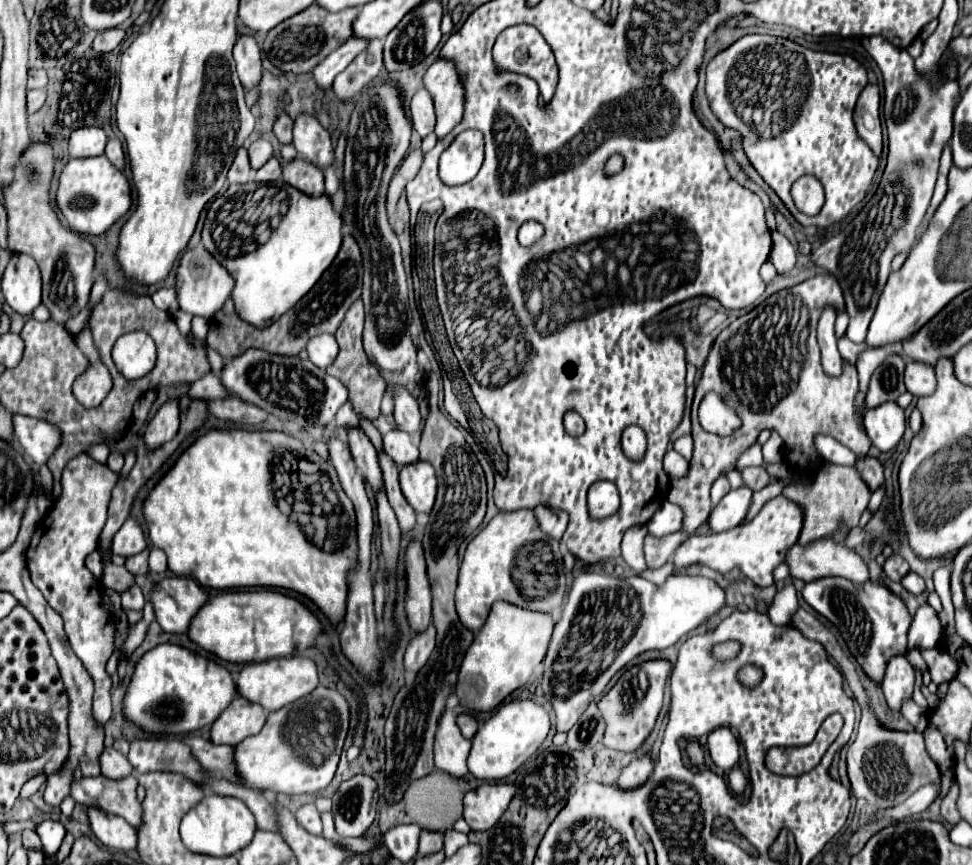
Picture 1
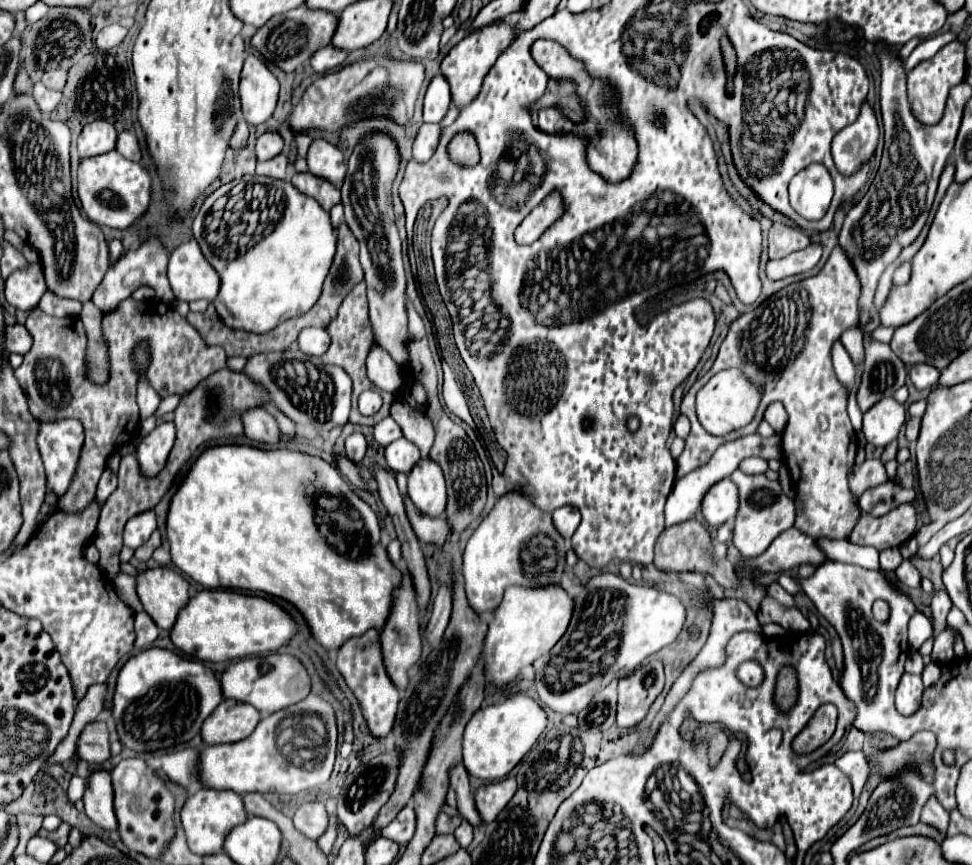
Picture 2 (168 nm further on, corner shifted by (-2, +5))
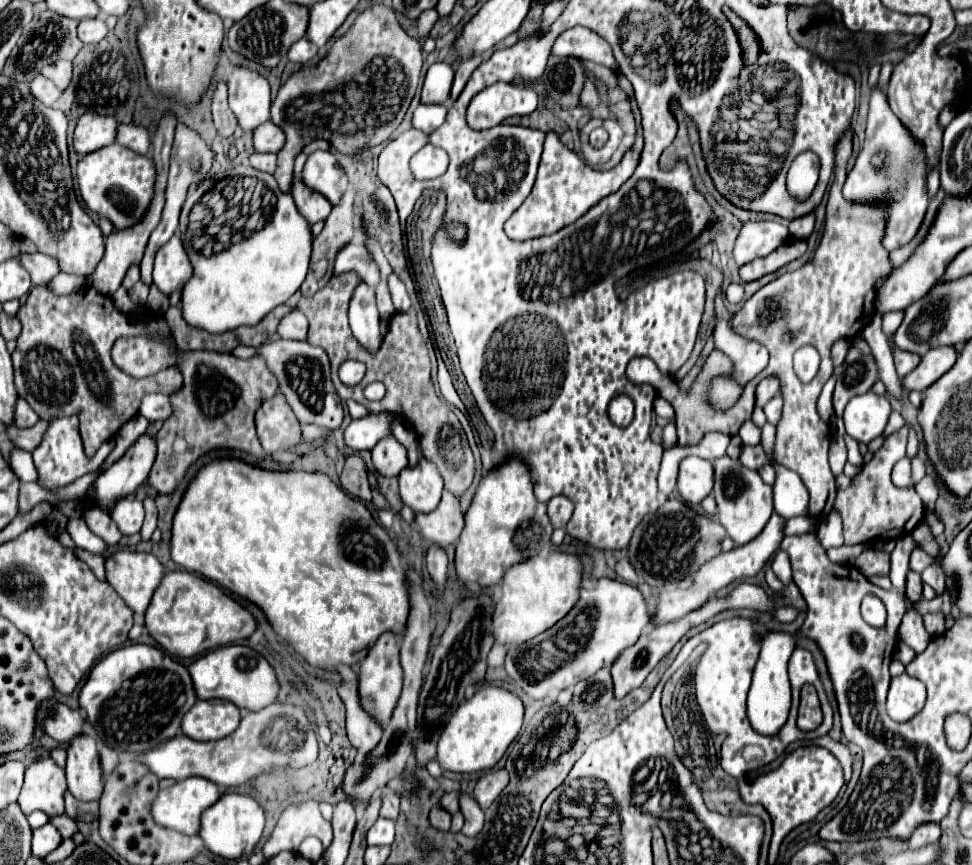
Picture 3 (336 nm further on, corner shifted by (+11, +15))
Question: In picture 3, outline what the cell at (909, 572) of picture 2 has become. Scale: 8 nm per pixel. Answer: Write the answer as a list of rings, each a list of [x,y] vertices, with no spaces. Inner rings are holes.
[[[908,571],[906,595],[908,595],[910,603],[918,603],[918,601],[922,601],[922,579],[920,579],[918,573],[910,573],[910,571]]]

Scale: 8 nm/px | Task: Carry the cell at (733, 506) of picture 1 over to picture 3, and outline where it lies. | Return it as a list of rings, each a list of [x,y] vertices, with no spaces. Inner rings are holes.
[[[686,457],[680,463],[678,473],[678,493],[686,503],[698,505],[714,485],[712,463],[700,457]]]

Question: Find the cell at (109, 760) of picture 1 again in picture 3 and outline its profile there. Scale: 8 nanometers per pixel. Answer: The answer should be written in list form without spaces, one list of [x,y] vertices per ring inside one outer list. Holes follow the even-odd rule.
[[[56,703],[54,715],[44,719],[42,729],[58,743],[68,743],[72,737],[82,733],[82,725],[84,725],[84,717],[80,715],[80,711],[70,709],[64,703]]]

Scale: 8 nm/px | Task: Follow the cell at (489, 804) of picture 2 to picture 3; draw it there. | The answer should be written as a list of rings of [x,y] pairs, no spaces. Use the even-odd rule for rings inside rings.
[[[506,769],[490,771],[478,779],[478,783],[474,787],[474,799],[478,801],[482,811],[486,811],[492,805],[492,801],[502,793],[502,789],[506,785],[508,785],[508,771]]]

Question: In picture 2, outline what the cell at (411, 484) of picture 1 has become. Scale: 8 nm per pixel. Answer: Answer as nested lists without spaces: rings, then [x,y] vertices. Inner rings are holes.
[[[419,459],[409,471],[407,493],[417,509],[425,515],[439,517],[445,511],[445,479],[441,467],[433,459]]]

